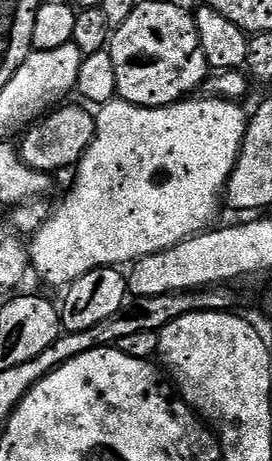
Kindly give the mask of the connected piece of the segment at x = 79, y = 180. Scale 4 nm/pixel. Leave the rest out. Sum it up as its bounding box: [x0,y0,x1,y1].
[30,98,249,286]

